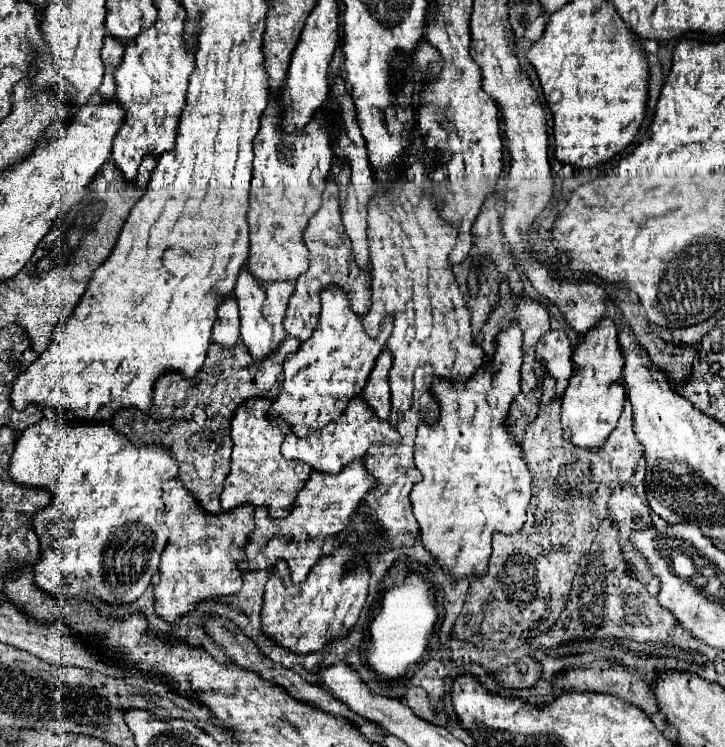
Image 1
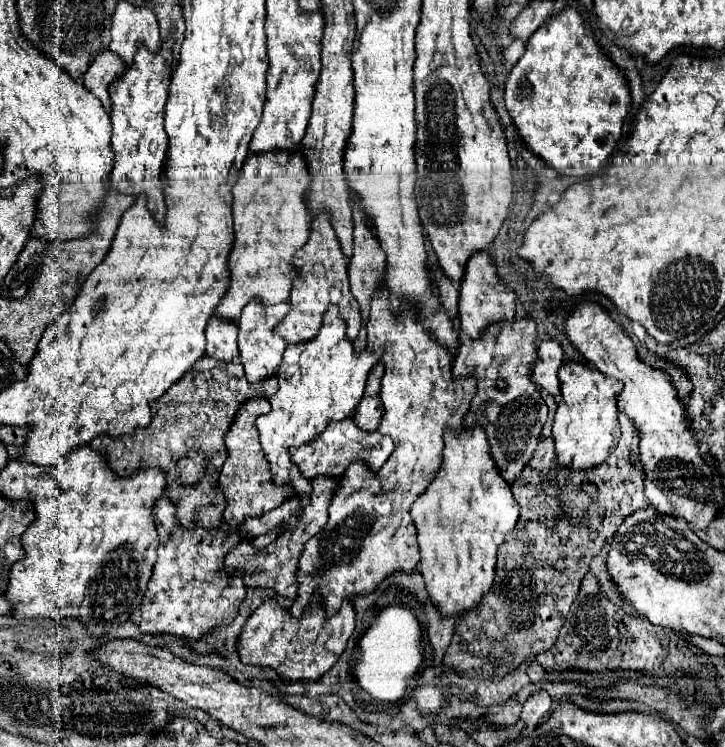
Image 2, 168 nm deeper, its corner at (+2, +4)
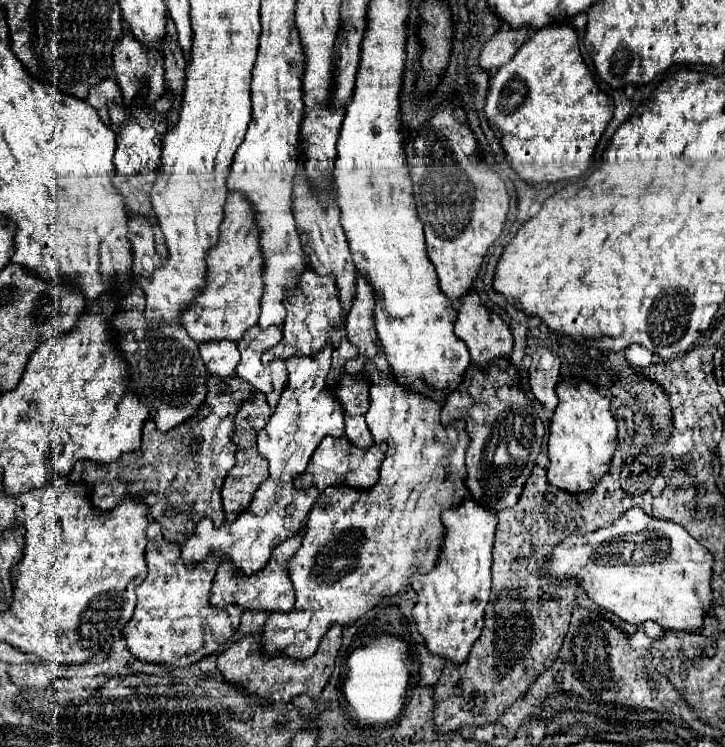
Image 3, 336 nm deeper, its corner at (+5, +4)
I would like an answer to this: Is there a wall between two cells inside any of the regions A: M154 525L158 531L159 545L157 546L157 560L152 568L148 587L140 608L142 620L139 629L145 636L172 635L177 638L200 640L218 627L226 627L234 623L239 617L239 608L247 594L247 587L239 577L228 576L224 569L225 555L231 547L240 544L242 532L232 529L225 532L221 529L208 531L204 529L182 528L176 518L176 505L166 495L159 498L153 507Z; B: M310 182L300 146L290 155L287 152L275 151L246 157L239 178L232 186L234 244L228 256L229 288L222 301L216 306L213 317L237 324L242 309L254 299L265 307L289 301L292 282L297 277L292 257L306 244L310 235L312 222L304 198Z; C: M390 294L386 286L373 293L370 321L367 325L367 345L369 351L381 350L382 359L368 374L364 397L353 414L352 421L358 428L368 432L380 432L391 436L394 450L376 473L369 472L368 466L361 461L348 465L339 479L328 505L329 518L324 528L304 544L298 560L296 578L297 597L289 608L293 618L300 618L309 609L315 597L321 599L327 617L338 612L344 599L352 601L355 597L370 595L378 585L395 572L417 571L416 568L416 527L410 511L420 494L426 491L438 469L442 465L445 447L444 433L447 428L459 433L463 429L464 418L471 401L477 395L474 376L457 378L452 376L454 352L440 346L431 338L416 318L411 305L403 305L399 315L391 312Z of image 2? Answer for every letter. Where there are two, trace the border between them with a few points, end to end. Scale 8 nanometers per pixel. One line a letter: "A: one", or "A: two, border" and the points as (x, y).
A: one
B: one
C: two, border (381, 361), (383, 364), (383, 376), (380, 380), (378, 394), (382, 411), (377, 430)

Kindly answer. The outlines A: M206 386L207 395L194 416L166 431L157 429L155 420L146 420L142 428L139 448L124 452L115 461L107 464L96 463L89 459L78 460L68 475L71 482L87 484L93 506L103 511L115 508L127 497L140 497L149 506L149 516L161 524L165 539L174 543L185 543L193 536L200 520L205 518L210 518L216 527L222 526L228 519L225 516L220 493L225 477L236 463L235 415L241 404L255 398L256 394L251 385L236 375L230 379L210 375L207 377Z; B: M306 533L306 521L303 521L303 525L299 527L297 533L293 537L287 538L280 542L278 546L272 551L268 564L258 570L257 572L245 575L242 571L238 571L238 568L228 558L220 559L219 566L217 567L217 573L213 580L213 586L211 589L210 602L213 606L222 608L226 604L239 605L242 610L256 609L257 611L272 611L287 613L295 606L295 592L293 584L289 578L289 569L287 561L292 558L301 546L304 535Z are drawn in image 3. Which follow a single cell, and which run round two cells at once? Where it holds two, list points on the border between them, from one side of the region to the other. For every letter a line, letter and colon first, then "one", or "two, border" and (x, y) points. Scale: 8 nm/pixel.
A: one
B: one

